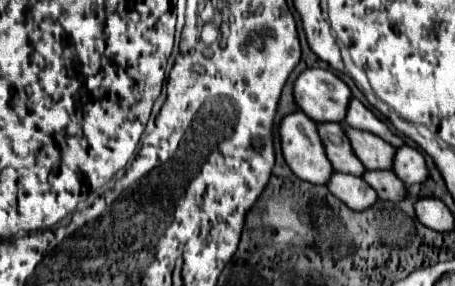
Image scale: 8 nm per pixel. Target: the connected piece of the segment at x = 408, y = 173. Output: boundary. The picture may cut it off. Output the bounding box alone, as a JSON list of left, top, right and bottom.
[392,146,428,184]

